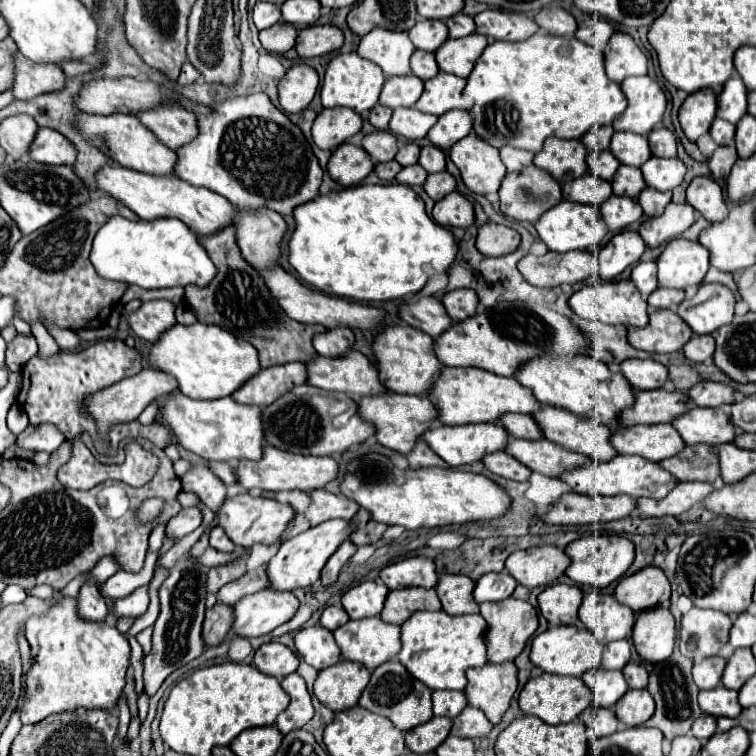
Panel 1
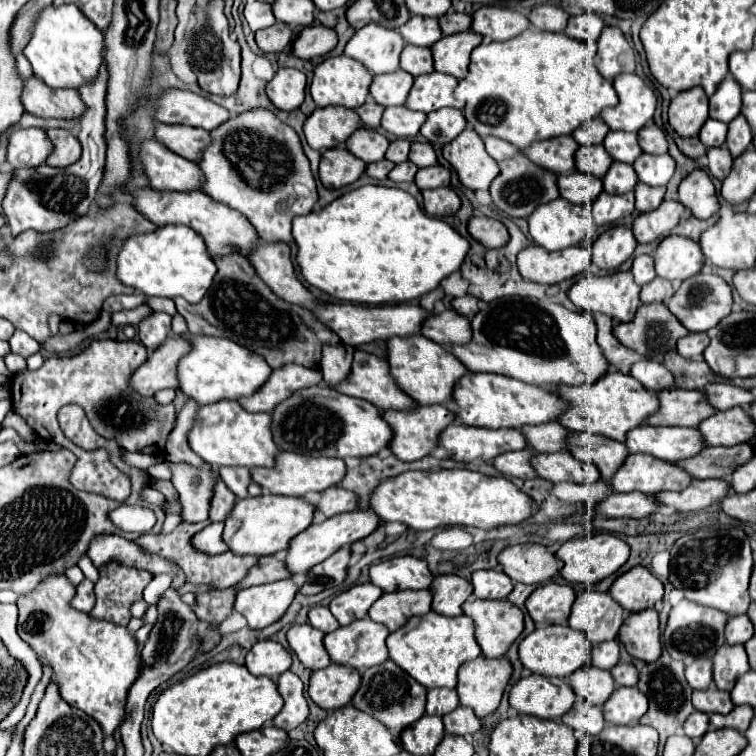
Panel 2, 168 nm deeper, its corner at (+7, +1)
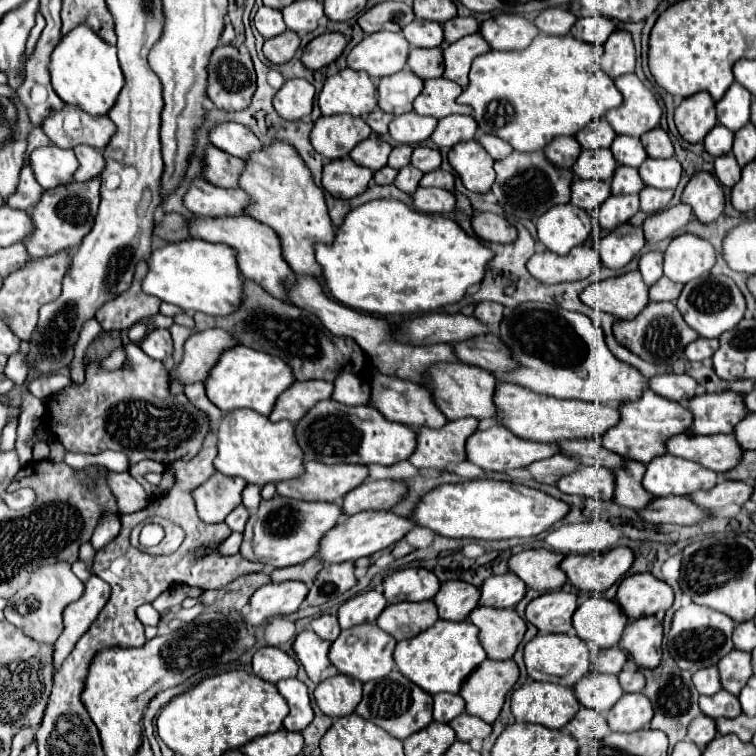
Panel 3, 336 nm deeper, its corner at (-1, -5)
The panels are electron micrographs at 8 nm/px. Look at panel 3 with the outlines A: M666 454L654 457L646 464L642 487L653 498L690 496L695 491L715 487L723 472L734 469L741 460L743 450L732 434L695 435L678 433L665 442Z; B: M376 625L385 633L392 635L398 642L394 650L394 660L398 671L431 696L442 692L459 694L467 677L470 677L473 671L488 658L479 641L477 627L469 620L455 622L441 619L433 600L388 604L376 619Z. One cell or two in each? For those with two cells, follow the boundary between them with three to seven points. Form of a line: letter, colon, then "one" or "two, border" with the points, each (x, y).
A: two, border (666, 454), (670, 453), (697, 462), (706, 468), (710, 468), (719, 476)
B: two, border (440, 618), (414, 636), (397, 641)

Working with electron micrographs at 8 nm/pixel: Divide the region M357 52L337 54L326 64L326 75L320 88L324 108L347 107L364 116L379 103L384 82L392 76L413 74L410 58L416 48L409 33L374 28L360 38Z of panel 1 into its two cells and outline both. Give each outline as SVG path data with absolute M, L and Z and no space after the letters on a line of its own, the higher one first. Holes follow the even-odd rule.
M374 28L361 37L359 42L358 55L378 64L386 79L413 74L410 58L416 48L410 40L409 33Z
M354 51L337 54L326 66L326 75L320 88L321 103L324 108L347 107L364 116L374 108L375 104L379 103L386 78L378 64L360 57Z

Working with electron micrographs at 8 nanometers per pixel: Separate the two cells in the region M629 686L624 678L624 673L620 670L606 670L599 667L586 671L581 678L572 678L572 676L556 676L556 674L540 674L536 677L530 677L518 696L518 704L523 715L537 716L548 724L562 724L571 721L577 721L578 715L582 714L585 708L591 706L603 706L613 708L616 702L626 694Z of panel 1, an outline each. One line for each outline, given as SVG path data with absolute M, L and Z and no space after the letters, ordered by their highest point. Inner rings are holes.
M599 667L586 671L582 675L593 696L593 705L613 708L616 702L626 694L629 686L620 670L606 670Z
M556 674L530 677L519 694L518 704L523 715L537 716L551 725L577 721L578 715L593 703L590 688L582 678L556 676Z

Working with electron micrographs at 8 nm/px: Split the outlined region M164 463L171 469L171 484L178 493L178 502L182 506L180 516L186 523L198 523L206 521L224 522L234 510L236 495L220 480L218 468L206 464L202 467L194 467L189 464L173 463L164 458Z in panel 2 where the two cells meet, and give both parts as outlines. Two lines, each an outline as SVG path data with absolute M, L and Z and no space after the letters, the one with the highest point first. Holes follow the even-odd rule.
M164 458L171 469L171 484L178 493L182 506L180 516L186 523L206 521L209 517L210 503L214 497L216 481L220 480L218 468L206 464L194 467L189 464L173 463Z
M222 480L216 481L214 497L210 503L210 522L224 522L234 510L236 495L225 486Z

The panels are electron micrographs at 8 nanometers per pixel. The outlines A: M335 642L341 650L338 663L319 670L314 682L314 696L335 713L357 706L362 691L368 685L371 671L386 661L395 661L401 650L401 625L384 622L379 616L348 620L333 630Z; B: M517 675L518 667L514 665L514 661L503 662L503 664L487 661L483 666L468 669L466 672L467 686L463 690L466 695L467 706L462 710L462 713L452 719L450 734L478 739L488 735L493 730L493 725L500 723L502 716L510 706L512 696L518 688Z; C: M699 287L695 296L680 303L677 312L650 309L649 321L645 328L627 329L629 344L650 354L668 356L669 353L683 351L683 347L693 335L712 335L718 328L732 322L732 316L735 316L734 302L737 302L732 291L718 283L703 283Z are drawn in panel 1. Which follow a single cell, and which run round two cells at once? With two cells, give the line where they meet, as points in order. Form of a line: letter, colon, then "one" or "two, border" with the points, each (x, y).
A: two, border (341, 659), (360, 661), (371, 670)
B: two, border (467, 705), (477, 707), (493, 724)
C: two, border (677, 312), (685, 323), (694, 334)

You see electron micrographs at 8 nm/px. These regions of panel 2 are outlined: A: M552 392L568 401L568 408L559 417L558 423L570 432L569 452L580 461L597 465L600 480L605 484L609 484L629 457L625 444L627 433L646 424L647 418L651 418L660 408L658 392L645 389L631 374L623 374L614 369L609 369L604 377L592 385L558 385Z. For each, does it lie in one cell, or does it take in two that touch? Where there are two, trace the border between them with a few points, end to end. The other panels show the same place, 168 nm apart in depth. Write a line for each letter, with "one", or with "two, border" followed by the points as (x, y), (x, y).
A: two, border (570, 432), (582, 431), (601, 434), (624, 443)

